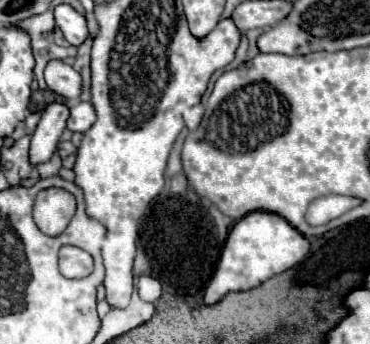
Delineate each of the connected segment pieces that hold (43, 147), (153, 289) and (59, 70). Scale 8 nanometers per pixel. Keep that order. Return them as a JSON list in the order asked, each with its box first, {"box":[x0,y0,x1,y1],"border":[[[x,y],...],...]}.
[{"box":[31,103,69,163],"border":[[[51,103],[45,107],[43,117],[31,137],[31,163],[43,163],[57,149],[59,137],[65,131],[69,119],[69,107],[65,103]]]},{"box":[139,275,161,303],"border":[[[149,275],[139,277],[139,295],[143,301],[151,301],[155,303],[161,295],[161,283]]]},{"box":[45,61,83,99],"border":[[[51,61],[45,67],[45,81],[51,91],[59,93],[65,99],[79,99],[83,89],[81,75],[63,61]]]}]

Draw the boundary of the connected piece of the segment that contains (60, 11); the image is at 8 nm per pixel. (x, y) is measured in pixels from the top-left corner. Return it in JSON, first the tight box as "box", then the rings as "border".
{"box":[55,5,89,47],"border":[[[69,5],[55,7],[55,21],[57,21],[57,27],[63,31],[65,39],[75,47],[79,47],[89,37],[89,29],[87,29],[85,17],[79,15]]]}

